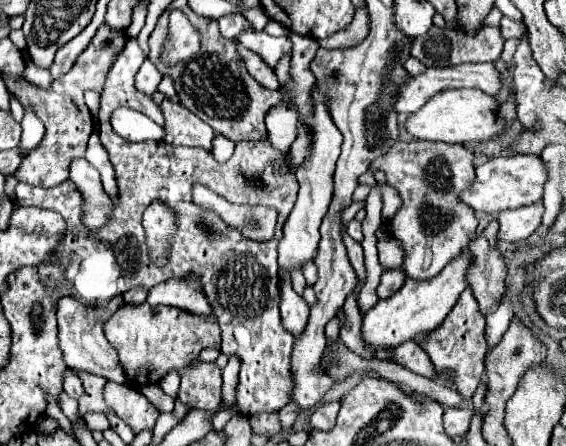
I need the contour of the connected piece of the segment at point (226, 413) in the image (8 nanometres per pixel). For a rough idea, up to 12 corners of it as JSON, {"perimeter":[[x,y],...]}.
{"perimeter":[[238,408],[216,414],[214,430],[222,430],[230,418],[240,414]]}

